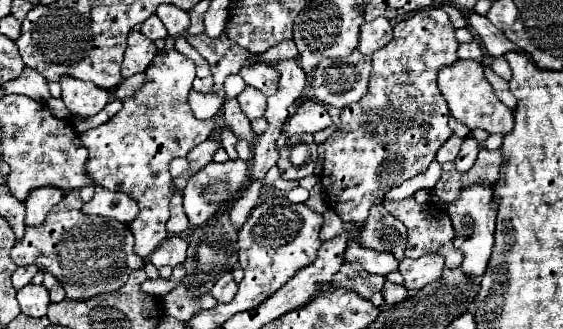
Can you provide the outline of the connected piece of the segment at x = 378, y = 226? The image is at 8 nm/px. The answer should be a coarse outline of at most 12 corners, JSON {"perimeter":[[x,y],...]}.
{"perimeter":[[382,204],[362,226],[362,246],[406,254],[406,228]]}

